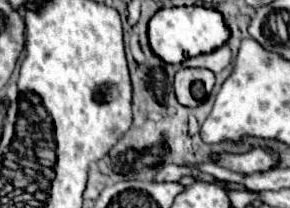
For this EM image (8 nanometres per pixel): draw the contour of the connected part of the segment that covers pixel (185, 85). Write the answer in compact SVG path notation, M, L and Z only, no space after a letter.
M179 69L175 75L175 95L177 95L177 101L185 107L197 107L199 105L199 101L191 93L191 85L195 81L193 71L195 69Z

